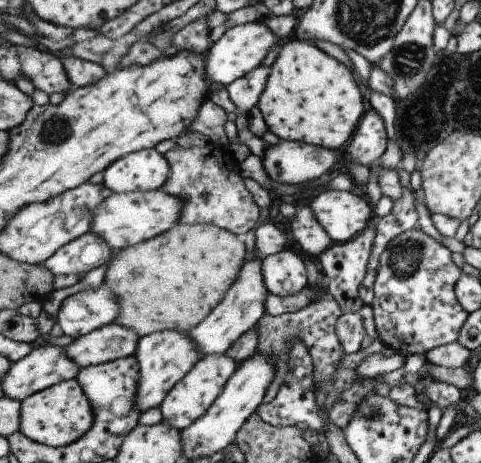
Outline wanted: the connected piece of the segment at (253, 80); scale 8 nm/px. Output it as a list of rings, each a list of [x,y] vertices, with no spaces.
[[[261,65],[227,87],[230,100],[239,114],[250,112],[260,103],[271,71],[271,66]]]

